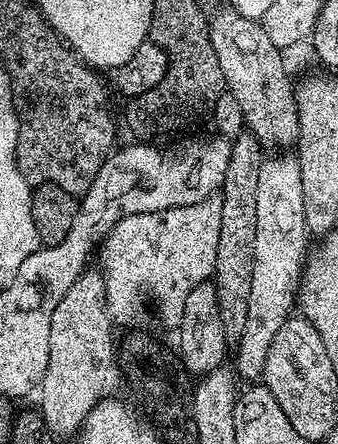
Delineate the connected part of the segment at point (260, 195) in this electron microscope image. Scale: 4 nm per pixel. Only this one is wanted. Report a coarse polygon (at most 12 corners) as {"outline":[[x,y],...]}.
{"outline":[[264,159],[245,334],[262,377],[309,251],[298,159]]}

